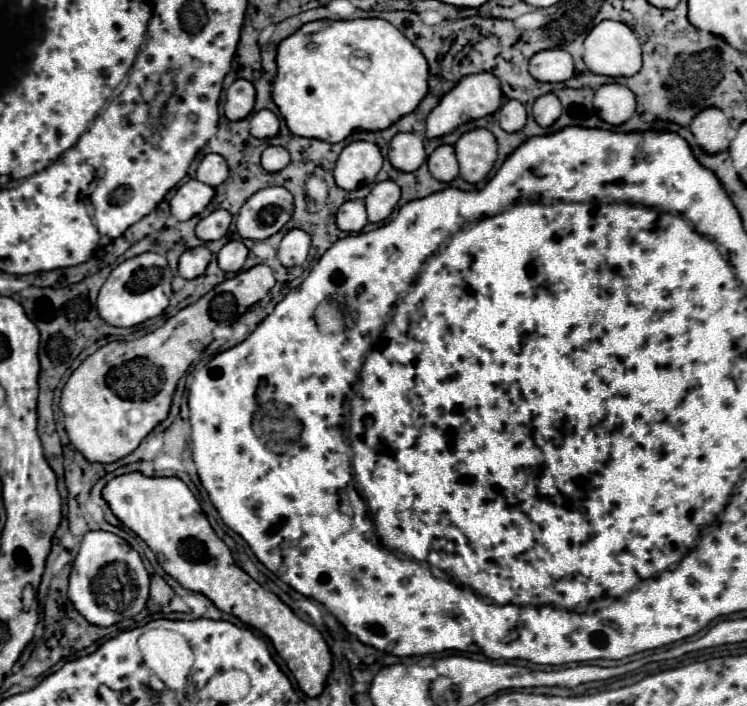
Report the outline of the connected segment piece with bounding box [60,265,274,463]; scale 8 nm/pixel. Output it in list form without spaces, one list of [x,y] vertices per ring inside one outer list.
[[[256,265],[216,285],[196,303],[180,309],[160,329],[134,341],[118,341],[100,347],[70,375],[62,391],[60,405],[66,413],[64,425],[70,443],[88,461],[98,463],[114,463],[136,451],[140,441],[168,417],[178,379],[212,343],[212,329],[216,327],[216,321],[210,317],[212,299],[232,289],[232,297],[246,297],[244,305],[248,309],[264,299],[272,287],[272,269],[268,265]]]

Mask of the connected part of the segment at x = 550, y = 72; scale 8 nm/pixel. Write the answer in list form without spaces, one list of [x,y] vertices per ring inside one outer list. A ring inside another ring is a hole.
[[[564,49],[540,51],[530,59],[530,75],[546,83],[568,81],[574,75],[572,57]]]

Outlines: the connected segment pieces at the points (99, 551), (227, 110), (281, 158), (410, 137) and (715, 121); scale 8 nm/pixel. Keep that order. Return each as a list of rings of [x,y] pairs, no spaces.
[[[88,531],[72,565],[68,597],[74,607],[94,625],[110,627],[122,619],[138,615],[148,599],[150,575],[144,563],[122,537],[108,531]]]
[[[236,79],[230,89],[226,91],[226,105],[224,105],[224,115],[230,121],[244,119],[252,113],[256,99],[256,89],[250,81],[246,79]]]
[[[266,147],[262,153],[262,167],[268,173],[282,171],[290,163],[290,153],[284,147]]]
[[[398,133],[390,141],[390,151],[388,151],[390,163],[404,173],[416,171],[424,159],[424,139],[418,133]]]
[[[716,107],[704,109],[690,123],[690,131],[692,131],[696,143],[710,155],[718,153],[722,149],[728,149],[728,145],[730,145],[728,129],[730,129],[730,123],[728,123],[726,115]]]

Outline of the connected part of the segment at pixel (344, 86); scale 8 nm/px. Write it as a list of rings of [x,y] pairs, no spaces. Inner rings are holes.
[[[320,19],[320,21],[306,23],[294,35],[290,35],[288,39],[284,39],[278,45],[276,63],[278,63],[278,75],[274,79],[274,95],[272,95],[272,99],[278,105],[282,117],[286,119],[288,129],[294,135],[298,135],[298,137],[312,137],[312,139],[320,139],[320,141],[326,141],[326,143],[340,143],[352,131],[382,131],[382,129],[388,129],[390,125],[394,125],[394,121],[400,121],[406,113],[412,113],[418,107],[418,103],[422,101],[422,97],[426,97],[426,93],[428,93],[428,63],[426,63],[426,59],[422,57],[422,53],[392,23],[388,23],[384,19],[350,19],[350,21]],[[352,53],[360,53],[360,57],[366,59],[364,61],[366,65],[360,67],[360,69],[354,67]]]

